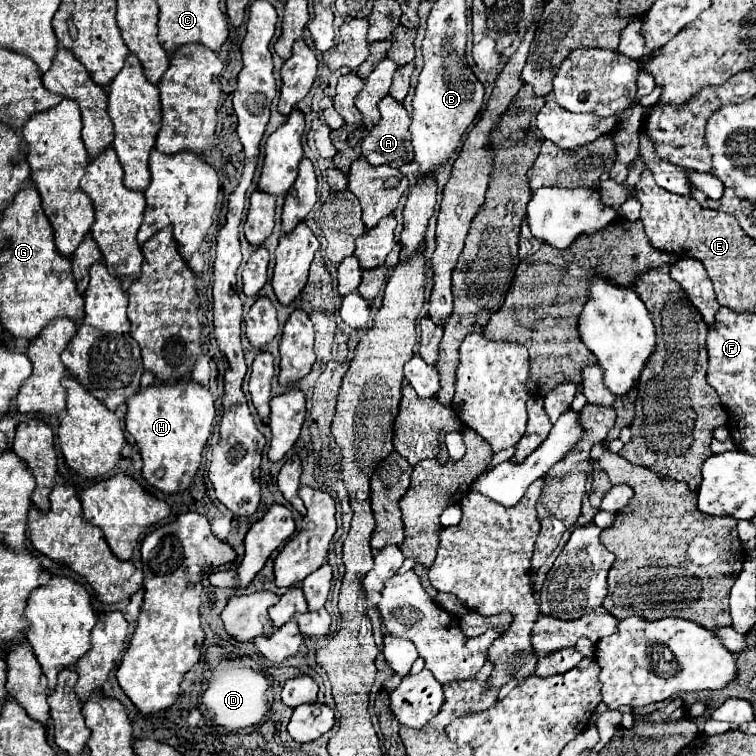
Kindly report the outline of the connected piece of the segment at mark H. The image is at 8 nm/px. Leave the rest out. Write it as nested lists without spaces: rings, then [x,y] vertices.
[[[177,381],[173,385],[151,385],[139,389],[127,401],[125,427],[135,439],[143,459],[143,479],[165,495],[179,495],[193,485],[193,477],[201,465],[203,447],[211,435],[215,421],[215,401],[207,387],[193,381]]]

